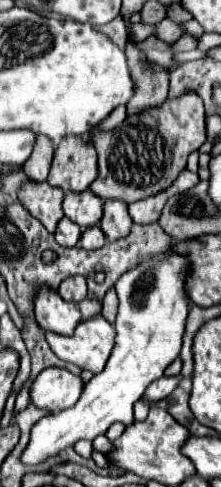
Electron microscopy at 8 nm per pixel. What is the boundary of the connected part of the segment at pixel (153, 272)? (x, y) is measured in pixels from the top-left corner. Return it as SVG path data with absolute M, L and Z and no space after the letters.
M174 249L144 257L142 263L138 263L134 269L126 271L114 285L120 305L118 305L118 315L114 321L116 327L116 347L104 367L104 371L96 373L90 381L86 381L82 385L82 393L80 399L76 401L76 405L58 411L58 413L48 413L46 417L42 417L40 421L34 423L32 431L30 431L30 441L20 457L22 463L26 465L40 465L52 457L58 457L66 447L74 447L76 441L80 439L88 439L94 441L98 435L104 435L106 429L120 421L124 425L132 425L134 423L134 413L132 407L134 403L142 397L142 393L146 391L146 387L160 379L164 369L178 357L180 347L182 347L182 335L184 335L184 327L186 327L186 317L188 317L188 307L190 307L190 297L186 291L186 279L192 273L192 263L188 259L188 255L176 253Z

